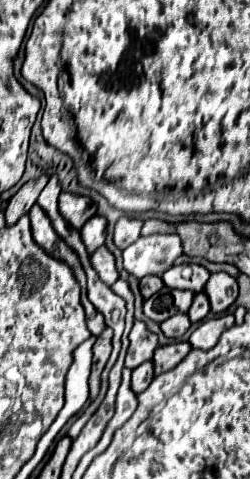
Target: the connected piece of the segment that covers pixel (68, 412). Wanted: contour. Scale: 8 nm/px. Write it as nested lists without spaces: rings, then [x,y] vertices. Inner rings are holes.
[[[91,336],[81,346],[75,348],[73,362],[71,362],[71,368],[69,368],[67,378],[65,378],[65,406],[61,408],[61,412],[57,414],[55,422],[45,432],[45,436],[57,436],[57,432],[67,424],[67,420],[71,416],[75,416],[83,408],[83,404],[87,402],[87,398],[89,398],[87,380],[89,380],[89,370],[91,370],[93,344],[95,344],[95,336]]]

